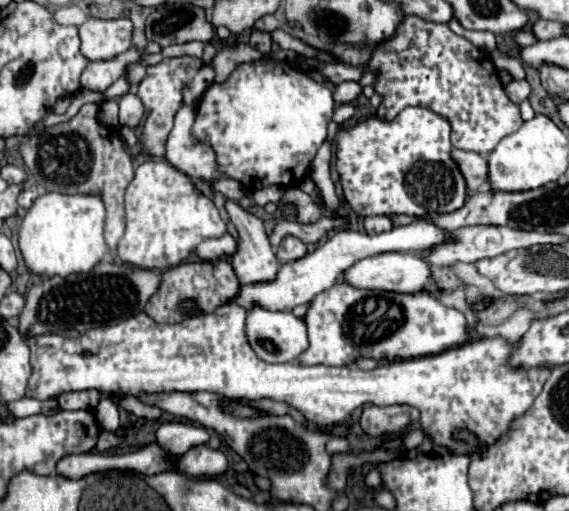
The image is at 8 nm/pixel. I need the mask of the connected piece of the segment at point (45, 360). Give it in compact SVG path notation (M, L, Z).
M235 302L219 306L215 312L207 316L187 318L179 324L159 324L151 320L145 312L139 312L115 326L95 328L85 332L81 338L65 340L63 336L43 334L43 336L27 336L27 344L31 348L31 364L33 376L27 386L27 396L37 400L57 398L63 392L89 390L95 388L99 392L111 394L131 394L139 396L139 392L197 392L207 390L221 396L245 398L245 400L261 400L271 398L277 402L285 402L303 412L303 416L317 426L333 426L343 422L355 408L365 404L375 406L391 406L391 404L409 404L419 410L419 422L423 432L439 446L453 448L457 452L471 450L465 442L453 440L455 428L467 428L475 436L479 436L487 446L491 446L503 432L507 432L513 418L521 416L531 408L533 400L539 396L549 370L533 368L533 370L511 370L507 366L507 356L511 354L513 344L501 338L479 338L467 342L459 348L451 348L447 352L435 356L421 356L411 360L395 360L391 364L377 366L375 370L361 370L355 364L351 366L301 366L297 362L289 364L267 364L251 352L245 336L245 316L247 310Z

